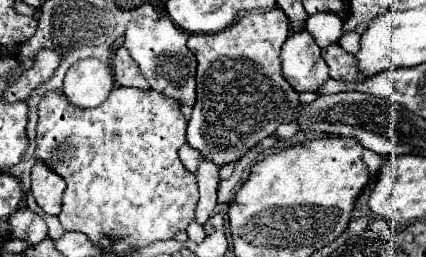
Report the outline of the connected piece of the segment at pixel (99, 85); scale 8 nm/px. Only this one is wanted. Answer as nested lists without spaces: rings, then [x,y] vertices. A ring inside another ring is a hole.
[[[83,59],[69,67],[63,83],[63,93],[67,101],[75,107],[99,107],[111,89],[115,79],[111,69],[99,59]]]

